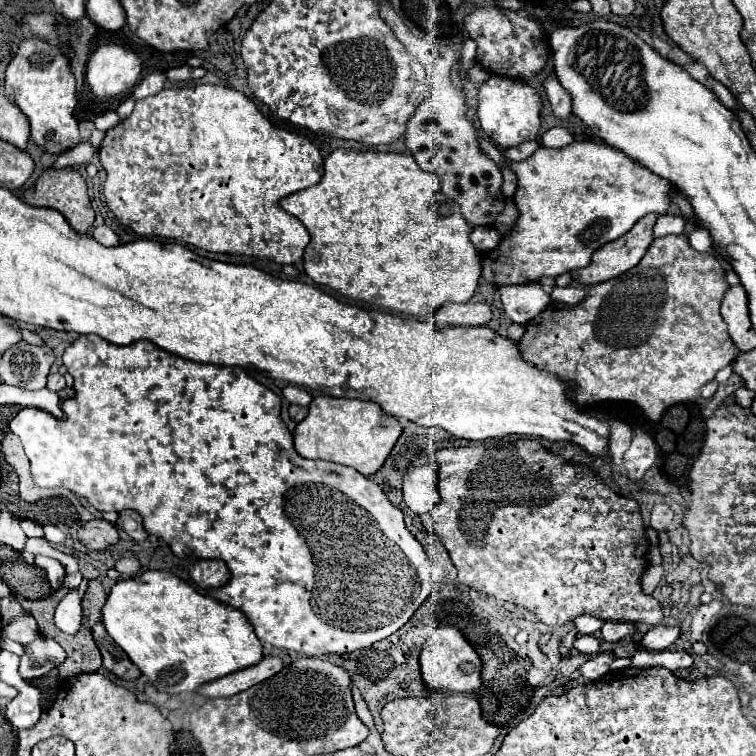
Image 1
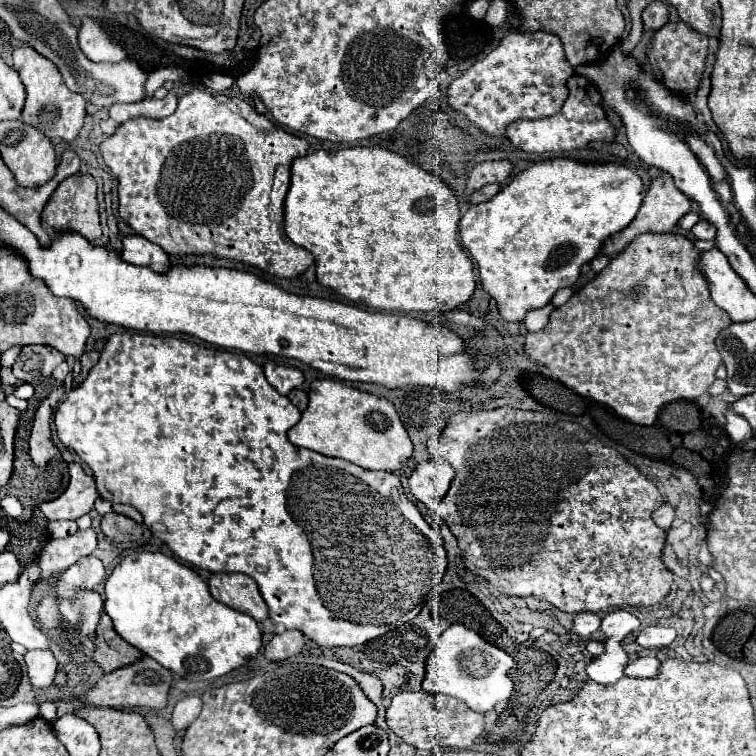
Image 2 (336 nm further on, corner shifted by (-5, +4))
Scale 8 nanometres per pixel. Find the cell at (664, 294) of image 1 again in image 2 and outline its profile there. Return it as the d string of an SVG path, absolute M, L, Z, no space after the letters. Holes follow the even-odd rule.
M646 233L636 237L606 269L574 293L568 303L554 309L546 329L528 333L526 355L546 365L554 379L578 395L614 409L620 417L636 425L652 425L666 403L678 399L692 401L704 395L716 379L714 373L722 361L714 341L720 329L732 321L710 299L708 281L696 269L698 259L700 251L692 239L680 233Z

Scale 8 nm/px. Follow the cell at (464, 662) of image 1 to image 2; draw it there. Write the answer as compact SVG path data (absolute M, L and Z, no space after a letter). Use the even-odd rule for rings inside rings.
M464 625L448 627L438 639L436 647L426 659L426 677L422 681L422 689L436 695L444 693L464 701L476 713L500 711L514 697L514 681L510 671L516 667L516 659L490 645L478 633Z

